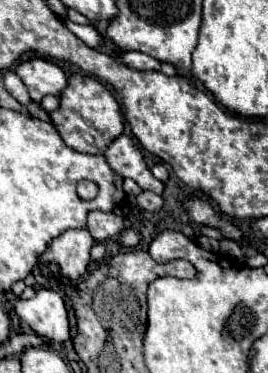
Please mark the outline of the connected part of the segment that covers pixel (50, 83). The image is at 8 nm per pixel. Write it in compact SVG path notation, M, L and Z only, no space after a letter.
M30 59L16 67L16 75L22 79L22 83L28 87L30 99L34 103L40 103L46 95L60 95L66 87L66 75L64 71L48 63L44 59Z

